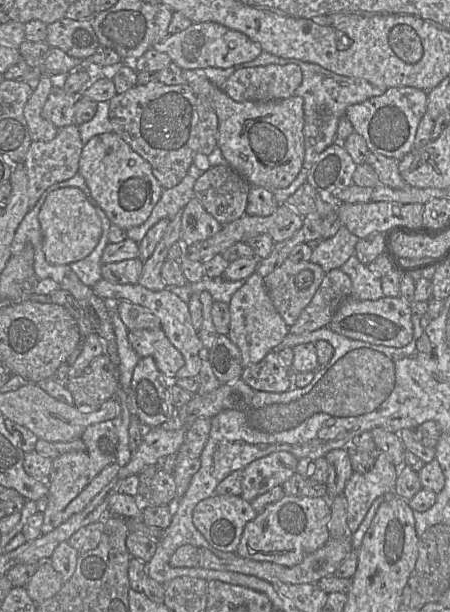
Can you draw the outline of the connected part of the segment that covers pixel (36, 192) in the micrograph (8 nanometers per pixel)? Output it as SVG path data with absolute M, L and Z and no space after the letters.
M76 124L58 128L56 137L51 141L33 141L25 156L24 166L28 177L28 201L29 210L38 202L41 195L52 185L60 183L74 177L79 170L79 160L83 149L83 143L80 137L79 126Z

